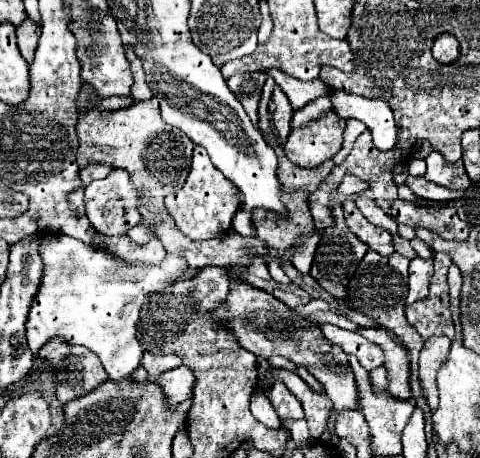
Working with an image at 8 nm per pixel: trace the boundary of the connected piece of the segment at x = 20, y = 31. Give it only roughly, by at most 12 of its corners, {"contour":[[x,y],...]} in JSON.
{"contour":[[28,20],[16,26],[18,48],[30,64],[40,28]]}

